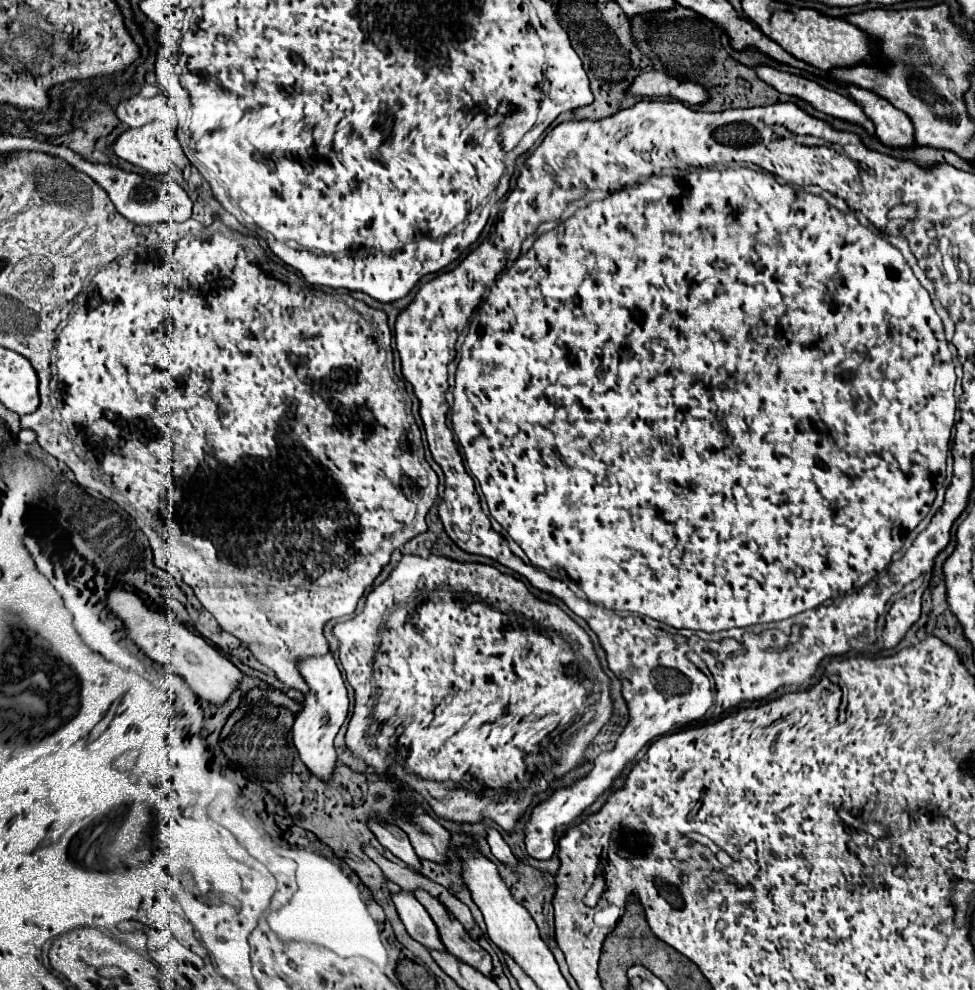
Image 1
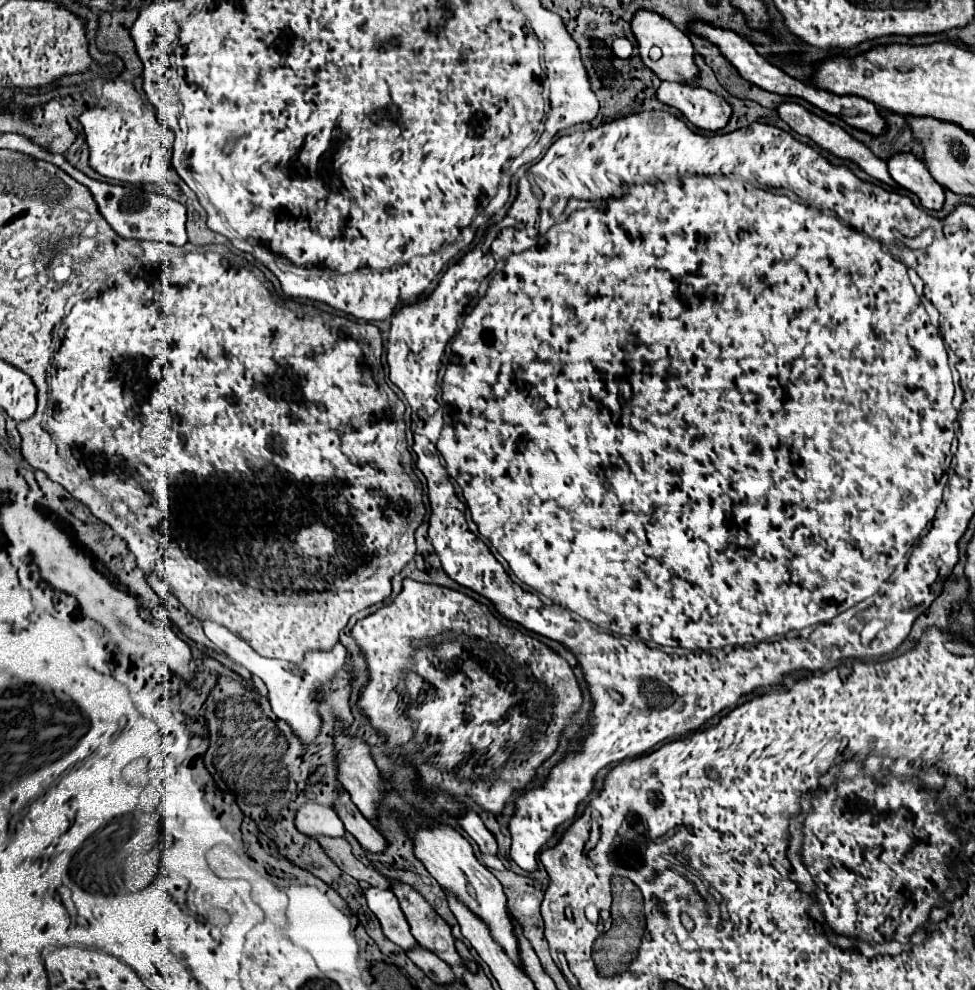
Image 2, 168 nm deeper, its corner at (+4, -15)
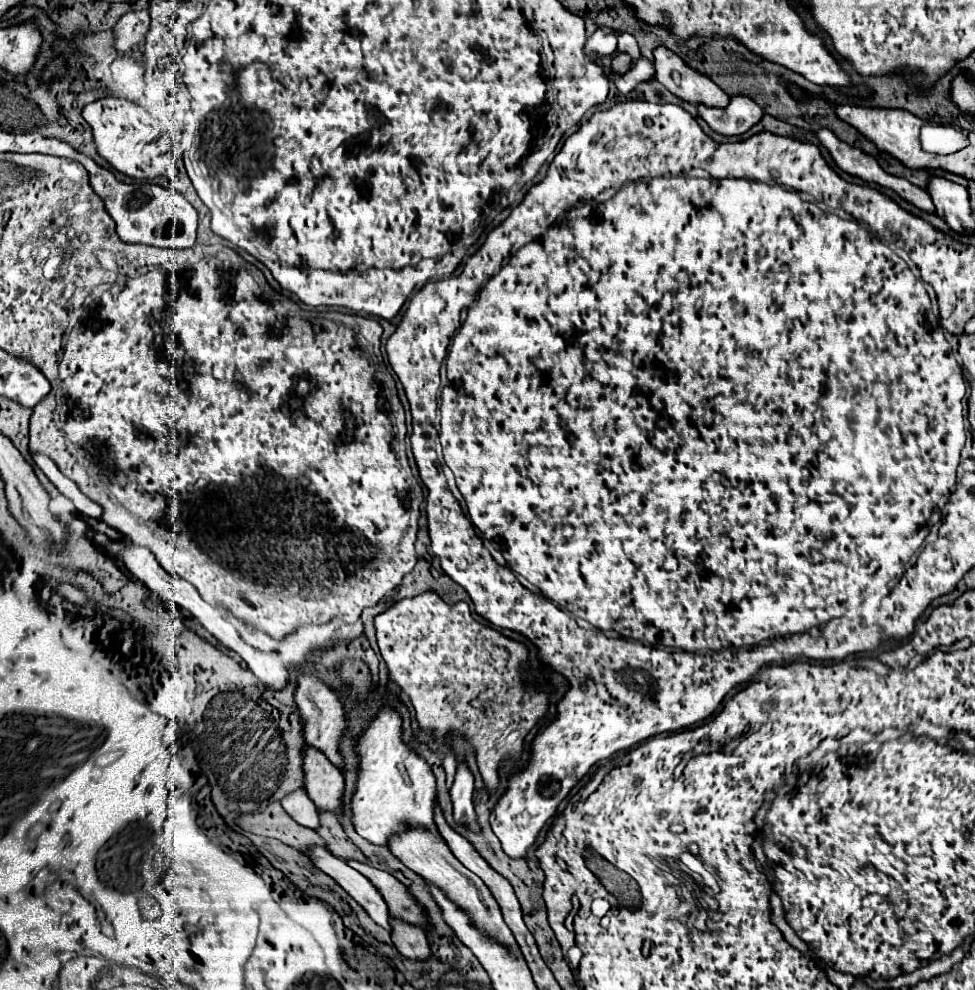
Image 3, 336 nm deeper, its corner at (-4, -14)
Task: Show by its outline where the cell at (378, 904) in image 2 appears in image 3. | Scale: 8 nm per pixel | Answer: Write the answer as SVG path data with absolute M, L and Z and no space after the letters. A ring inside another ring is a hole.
M314 848L310 852L306 852L312 862L326 874L330 874L344 890L350 892L350 896L370 914L370 918L374 918L376 924L380 924L382 928L386 928L388 932L392 932L392 924L390 924L390 912L388 912L388 904L382 898L380 890L366 878L362 876L358 870L350 868L346 864L346 860L332 856L328 850L324 848Z

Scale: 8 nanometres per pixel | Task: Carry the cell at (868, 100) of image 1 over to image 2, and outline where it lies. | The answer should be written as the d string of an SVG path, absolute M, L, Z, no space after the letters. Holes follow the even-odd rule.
M900 153L888 161L888 171L898 185L918 195L924 209L940 211L944 205L944 187L930 175L926 165L910 153Z

